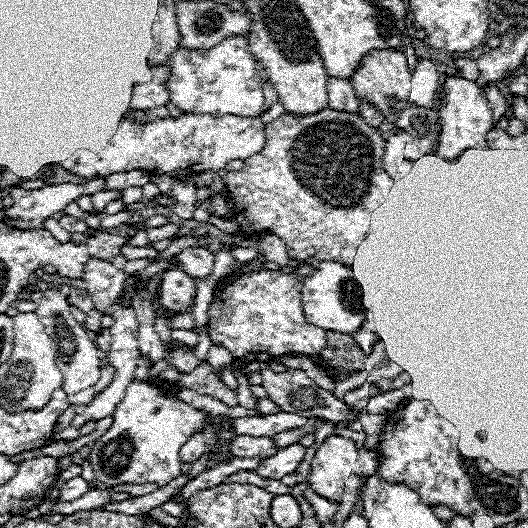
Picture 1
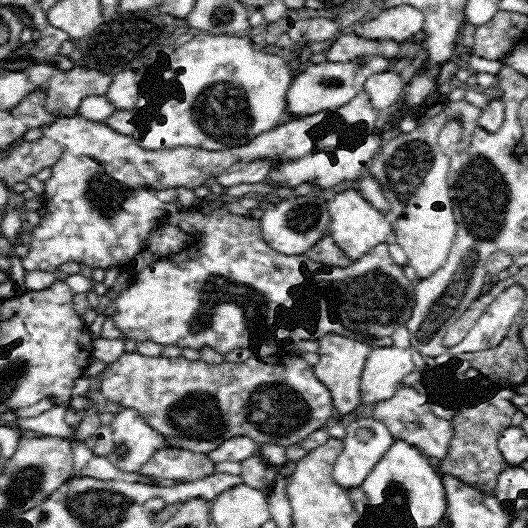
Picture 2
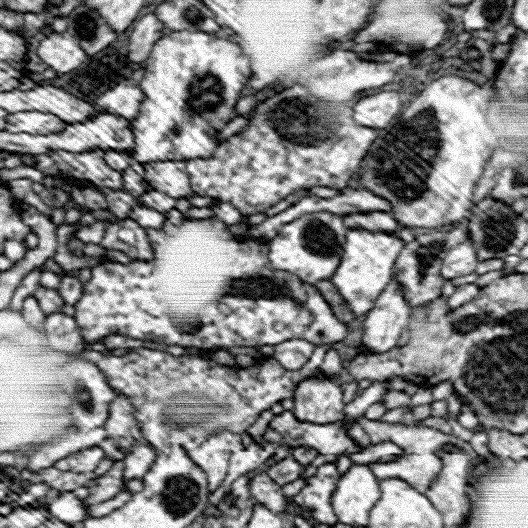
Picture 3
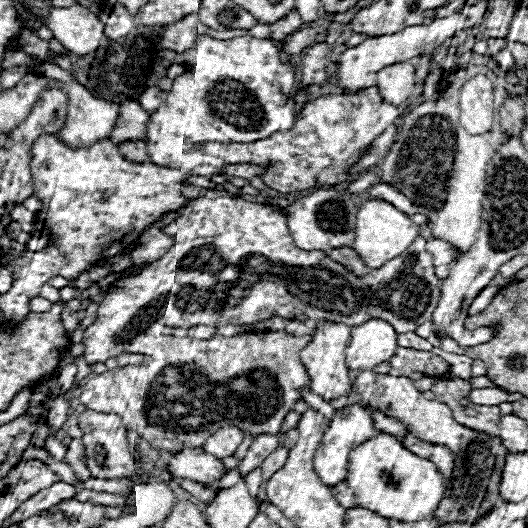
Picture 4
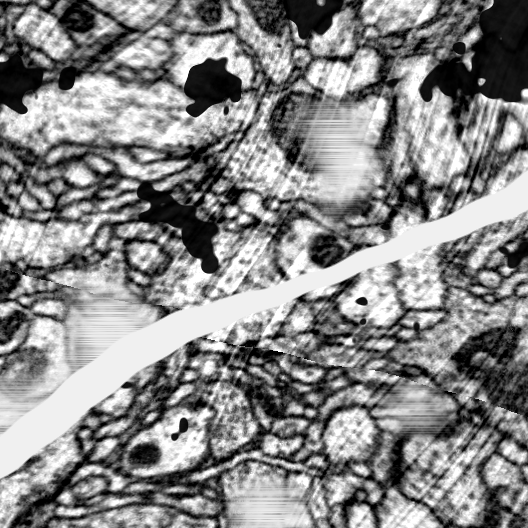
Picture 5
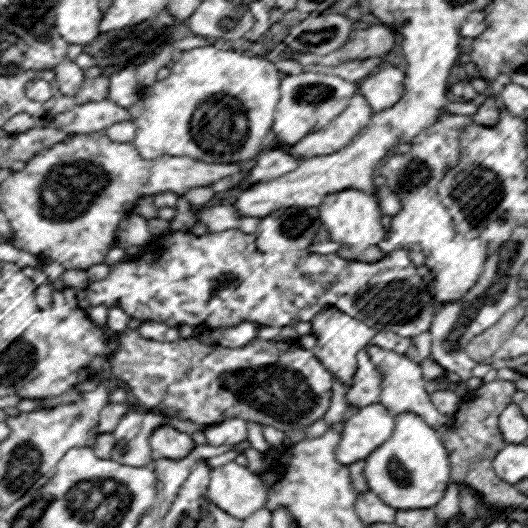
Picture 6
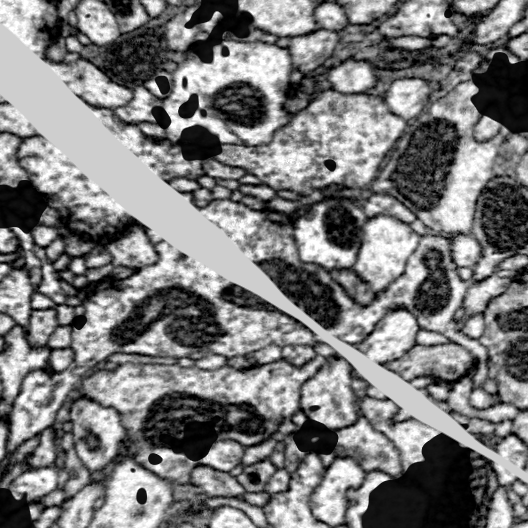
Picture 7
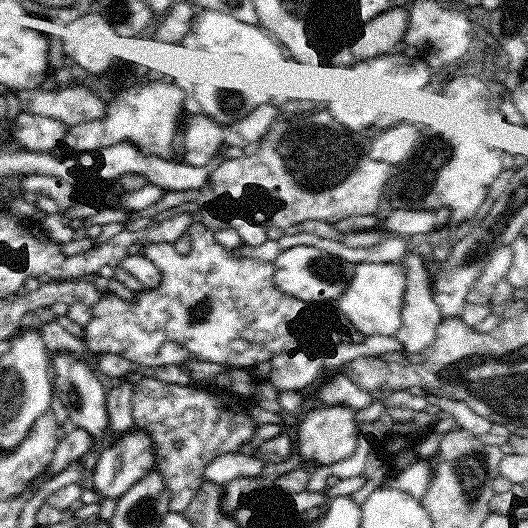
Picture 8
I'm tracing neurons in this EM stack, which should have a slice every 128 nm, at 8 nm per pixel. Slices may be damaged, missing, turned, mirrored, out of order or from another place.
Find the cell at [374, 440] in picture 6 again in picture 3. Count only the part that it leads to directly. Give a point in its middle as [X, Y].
[358, 491]

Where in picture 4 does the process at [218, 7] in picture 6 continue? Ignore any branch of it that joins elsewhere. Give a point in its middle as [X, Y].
[216, 12]

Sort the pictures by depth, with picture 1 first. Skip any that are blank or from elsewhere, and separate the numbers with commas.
1, 5, 8, 3, 7, 4, 2, 6

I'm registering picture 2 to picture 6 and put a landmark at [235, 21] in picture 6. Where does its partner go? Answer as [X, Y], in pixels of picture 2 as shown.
[237, 10]

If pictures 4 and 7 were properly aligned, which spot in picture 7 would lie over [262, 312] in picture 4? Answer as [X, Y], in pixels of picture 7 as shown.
[259, 338]

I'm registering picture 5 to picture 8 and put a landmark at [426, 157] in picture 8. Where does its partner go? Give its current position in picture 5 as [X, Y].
[395, 131]

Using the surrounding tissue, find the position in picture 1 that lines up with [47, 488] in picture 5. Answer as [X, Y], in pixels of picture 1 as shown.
[32, 486]

